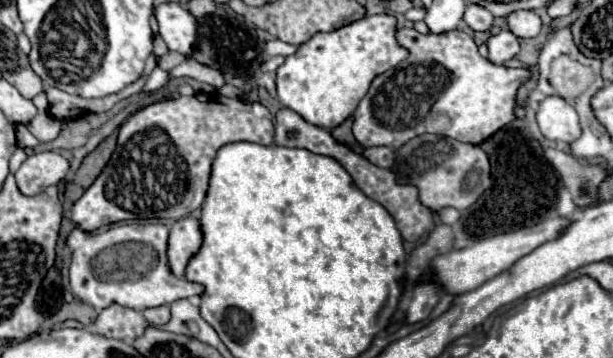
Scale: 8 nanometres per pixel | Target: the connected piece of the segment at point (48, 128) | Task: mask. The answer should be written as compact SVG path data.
M45 92L37 94L37 96L33 98L33 102L35 102L39 114L37 114L29 124L27 124L29 132L31 132L39 142L55 140L57 134L61 132L61 122L55 120L53 116L49 116L49 112L47 112L49 104L47 104L47 98L45 98Z

